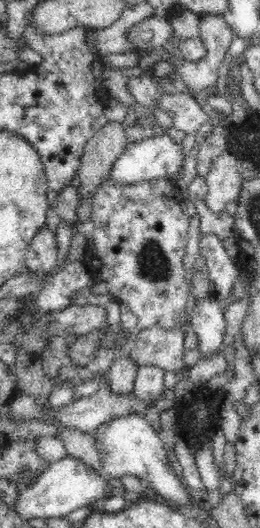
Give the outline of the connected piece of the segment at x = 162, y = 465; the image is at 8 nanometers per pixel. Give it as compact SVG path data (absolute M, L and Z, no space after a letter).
M137 412L119 415L99 426L94 437L101 458L102 473L107 477L134 475L146 482L148 491L161 502L170 499L179 505L195 503L171 468L163 441L143 415Z

